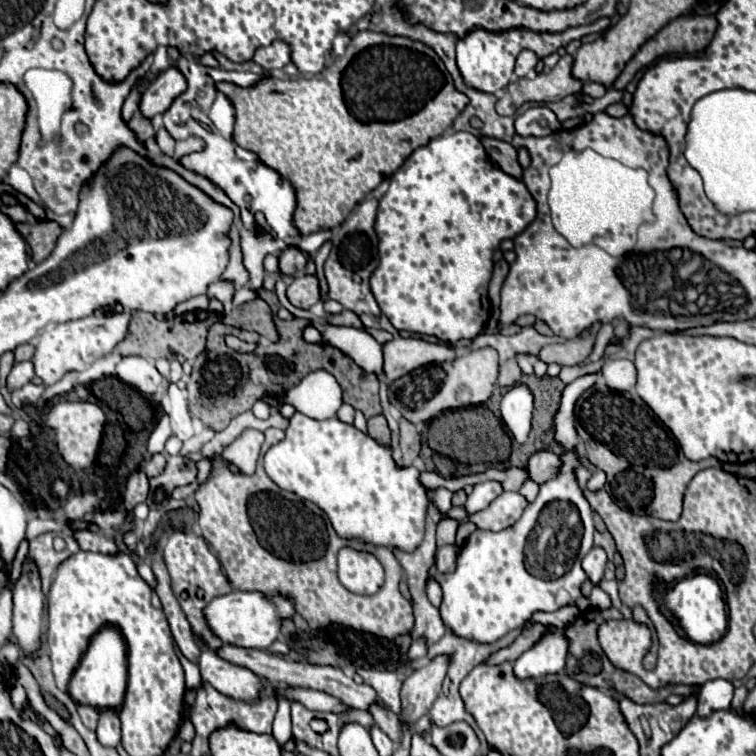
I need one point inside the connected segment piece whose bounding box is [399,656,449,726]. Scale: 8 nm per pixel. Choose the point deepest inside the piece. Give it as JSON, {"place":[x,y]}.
{"place":[419,691]}

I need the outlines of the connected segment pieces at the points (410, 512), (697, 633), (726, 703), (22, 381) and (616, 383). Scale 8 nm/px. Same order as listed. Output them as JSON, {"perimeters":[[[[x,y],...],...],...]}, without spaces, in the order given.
{"perimeters":[[[[295,412],[289,418],[285,438],[271,446],[265,454],[265,472],[267,476],[283,490],[297,494],[313,504],[317,504],[331,520],[335,532],[347,540],[361,540],[365,544],[399,548],[403,552],[413,552],[425,532],[427,516],[427,490],[421,486],[421,470],[415,466],[399,468],[393,458],[393,448],[379,444],[365,432],[357,430],[351,424],[341,422],[339,418],[313,420],[301,412]]],[[[695,572],[693,576],[677,580],[675,584],[663,590],[663,604],[671,612],[671,616],[679,622],[681,630],[691,642],[711,644],[721,640],[721,636],[727,630],[727,606],[723,598],[723,588],[719,580],[711,574]]],[[[709,680],[699,688],[697,716],[707,718],[711,712],[729,710],[733,700],[733,684],[727,680]]],[[[17,362],[11,370],[11,374],[7,376],[7,388],[17,390],[17,388],[25,386],[29,380],[33,380],[33,376],[35,376],[33,362]]],[[[607,358],[603,368],[601,368],[601,374],[605,378],[605,384],[613,390],[619,390],[619,392],[627,392],[635,386],[635,376],[637,376],[637,370],[635,370],[635,364],[631,360],[625,360],[625,358]]]]}

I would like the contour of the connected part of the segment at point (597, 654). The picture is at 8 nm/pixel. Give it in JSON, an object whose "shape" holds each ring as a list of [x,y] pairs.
{"shape":[[[609,608],[609,610],[589,610],[589,612],[579,614],[577,620],[571,626],[565,628],[565,638],[569,642],[569,654],[567,654],[565,670],[567,670],[567,674],[571,678],[581,682],[583,686],[597,686],[597,688],[601,688],[599,684],[609,684],[611,678],[615,676],[615,666],[607,660],[607,656],[603,654],[603,650],[599,646],[599,640],[597,640],[599,626],[605,620],[611,620],[611,618],[623,618],[623,616],[615,608]]]}

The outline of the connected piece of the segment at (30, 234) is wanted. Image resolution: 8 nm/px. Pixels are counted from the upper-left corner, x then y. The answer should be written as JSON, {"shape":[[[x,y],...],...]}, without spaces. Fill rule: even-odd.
{"shape":[[[37,220],[37,222],[19,222],[17,230],[23,234],[31,248],[33,262],[45,260],[55,248],[55,240],[63,232],[63,228],[55,220]]]}

